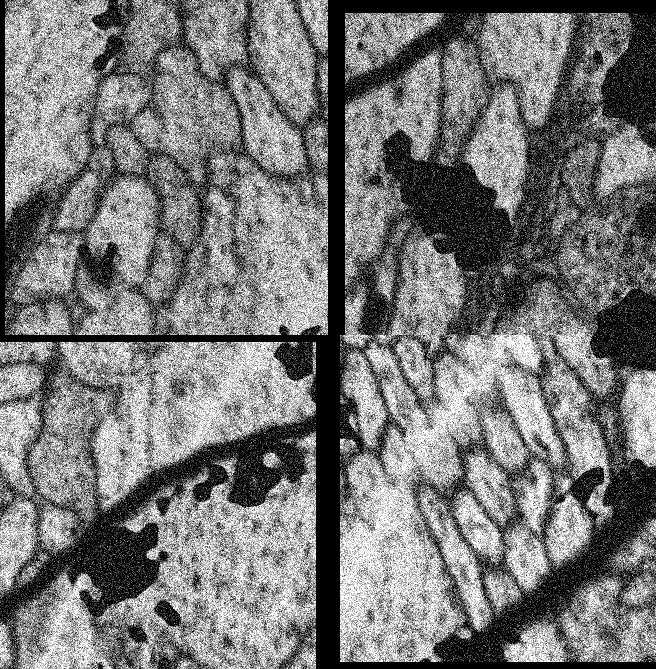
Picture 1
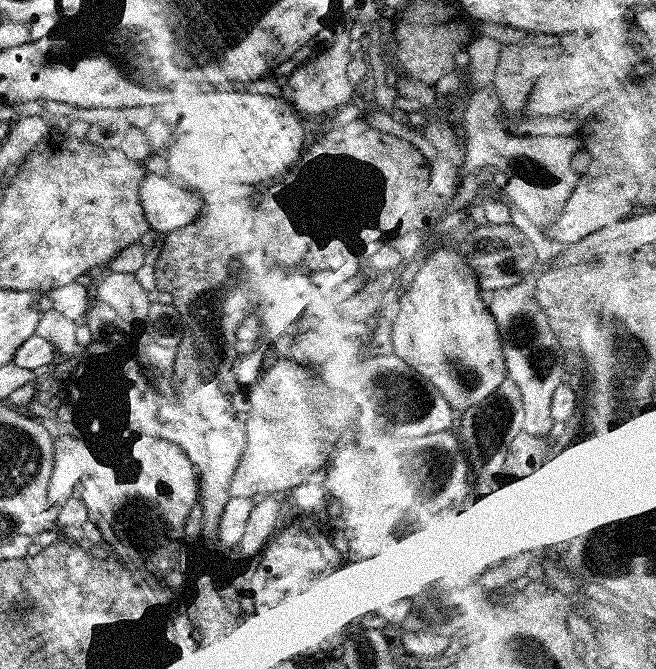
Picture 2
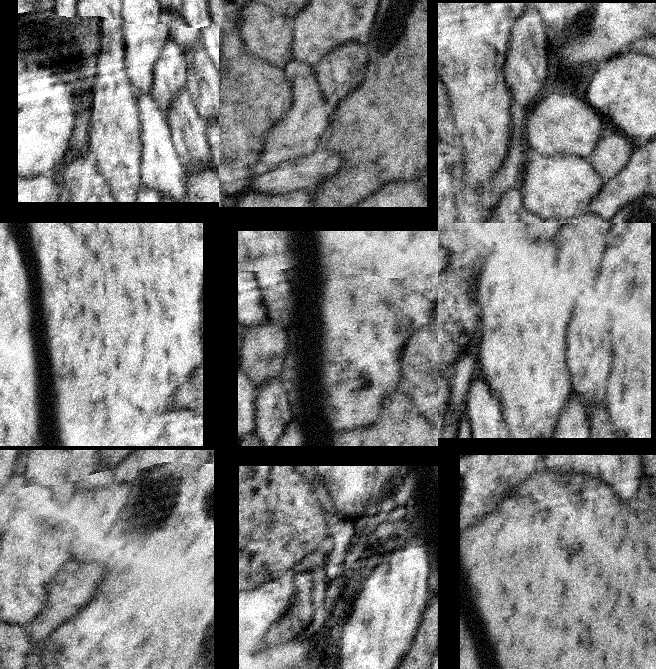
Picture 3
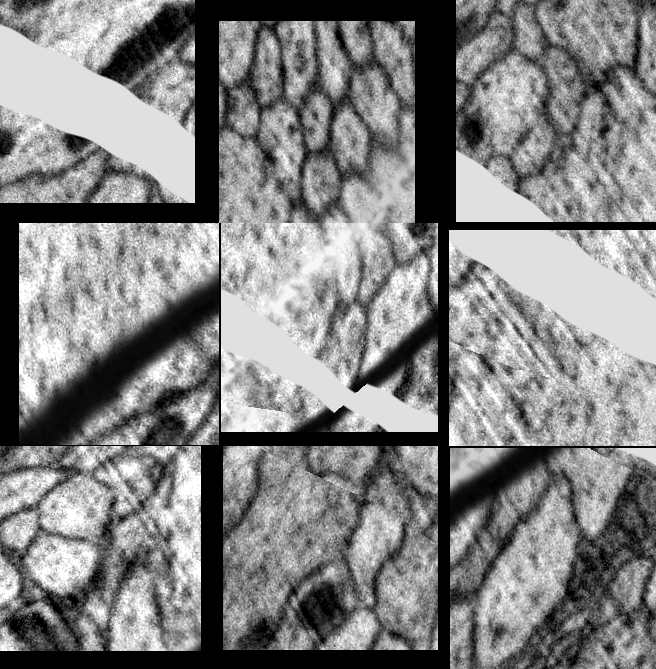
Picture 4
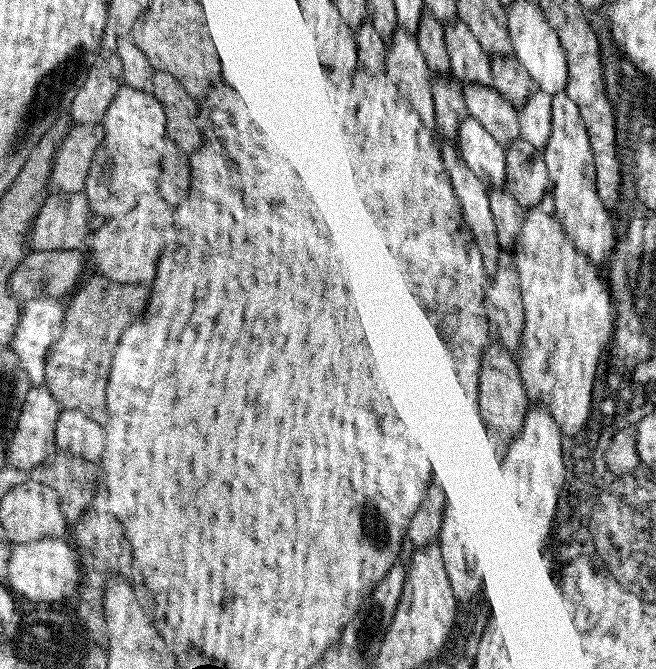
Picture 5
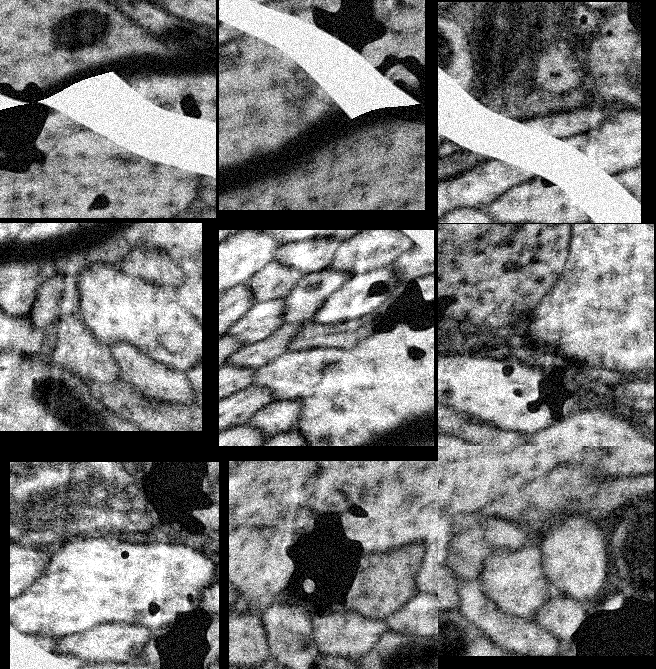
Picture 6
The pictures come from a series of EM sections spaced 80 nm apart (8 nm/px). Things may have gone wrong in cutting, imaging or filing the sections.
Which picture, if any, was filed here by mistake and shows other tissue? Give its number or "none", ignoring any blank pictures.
2

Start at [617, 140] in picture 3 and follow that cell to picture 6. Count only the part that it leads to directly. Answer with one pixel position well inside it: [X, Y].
[564, 618]

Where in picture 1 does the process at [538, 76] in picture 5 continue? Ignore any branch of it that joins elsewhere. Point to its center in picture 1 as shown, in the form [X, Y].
[525, 404]

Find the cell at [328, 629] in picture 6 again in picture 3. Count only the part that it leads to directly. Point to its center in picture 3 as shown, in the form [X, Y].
[294, 137]

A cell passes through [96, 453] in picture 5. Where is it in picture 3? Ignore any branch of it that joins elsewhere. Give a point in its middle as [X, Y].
[268, 34]

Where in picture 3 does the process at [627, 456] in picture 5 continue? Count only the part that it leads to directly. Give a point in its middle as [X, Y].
[300, 614]

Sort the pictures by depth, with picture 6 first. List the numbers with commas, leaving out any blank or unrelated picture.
6, 5, 4, 1, 3

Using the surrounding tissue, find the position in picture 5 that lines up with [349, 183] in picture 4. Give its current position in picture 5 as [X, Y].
[471, 78]

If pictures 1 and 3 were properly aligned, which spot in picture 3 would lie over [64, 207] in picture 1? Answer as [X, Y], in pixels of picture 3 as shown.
[77, 590]

